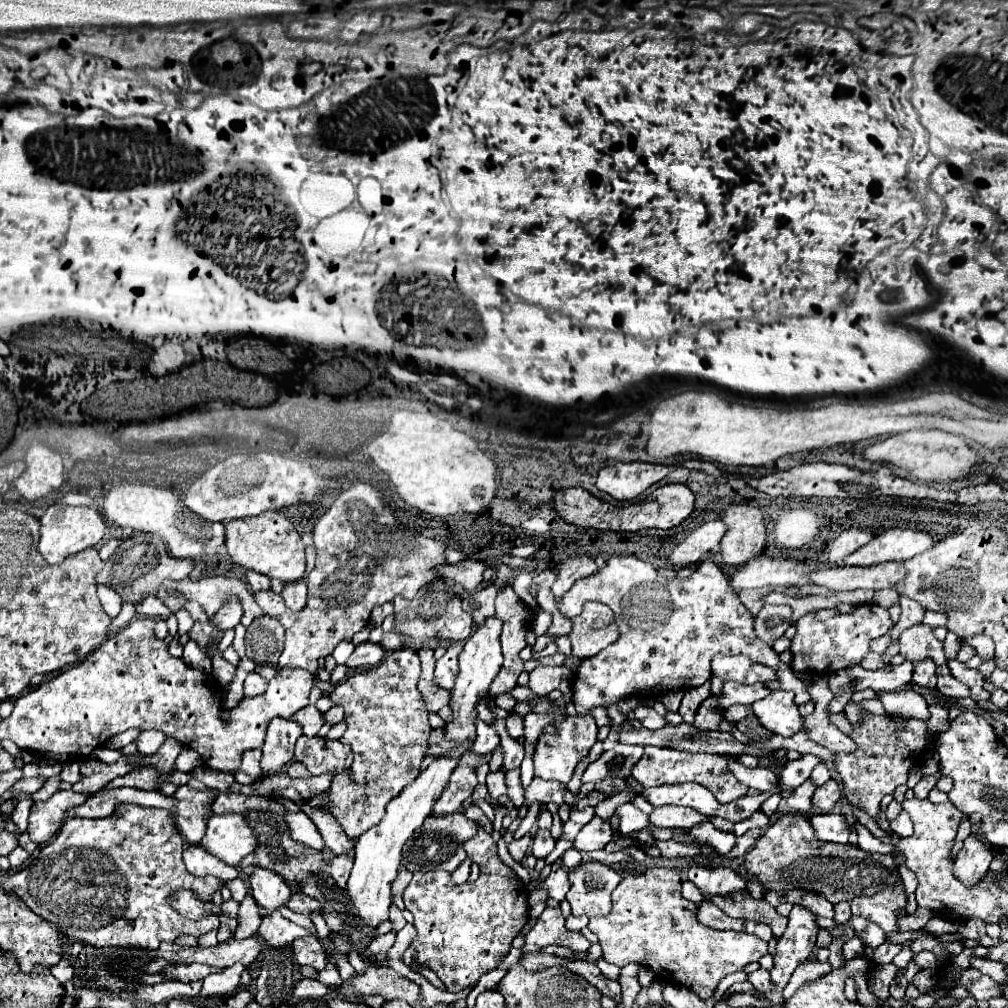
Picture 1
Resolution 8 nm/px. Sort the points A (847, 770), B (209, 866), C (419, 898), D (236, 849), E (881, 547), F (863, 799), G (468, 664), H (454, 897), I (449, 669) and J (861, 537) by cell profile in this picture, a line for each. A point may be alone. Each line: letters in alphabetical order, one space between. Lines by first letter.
A F
B
C H
D
E
G
I
J

